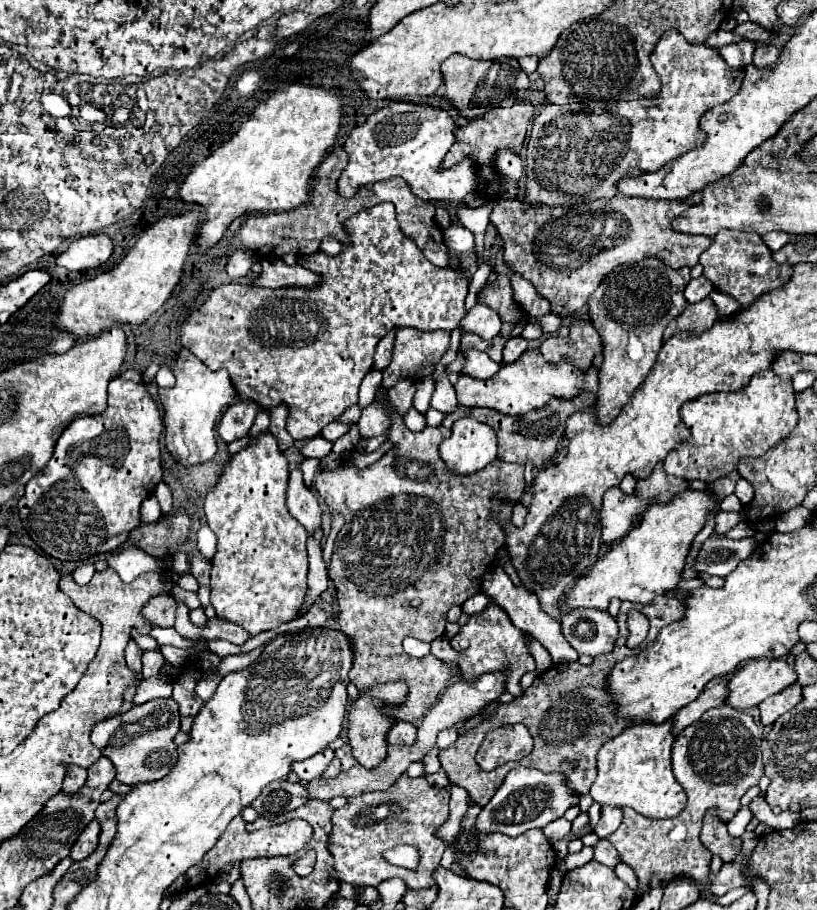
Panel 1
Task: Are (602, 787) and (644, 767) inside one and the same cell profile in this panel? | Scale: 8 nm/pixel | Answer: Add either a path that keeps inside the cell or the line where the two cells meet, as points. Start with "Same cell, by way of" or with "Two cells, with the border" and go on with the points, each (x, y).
Same cell, by way of (618, 787)

